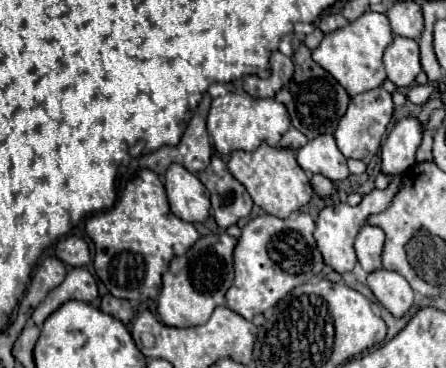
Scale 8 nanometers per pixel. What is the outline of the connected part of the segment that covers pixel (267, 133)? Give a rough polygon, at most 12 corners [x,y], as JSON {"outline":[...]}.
{"outline":[[213,98],[207,130],[219,154],[277,146],[289,130],[273,98]]}

